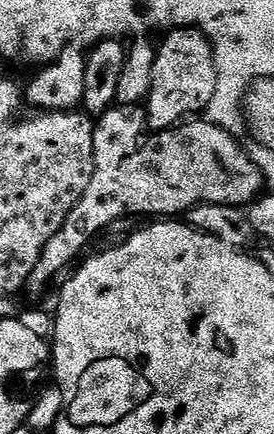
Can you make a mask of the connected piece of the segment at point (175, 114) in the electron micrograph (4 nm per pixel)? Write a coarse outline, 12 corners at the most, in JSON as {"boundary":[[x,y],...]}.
{"boundary":[[172,29],[158,42],[146,124],[155,131],[190,118],[195,81],[213,83],[199,65],[199,29]]}

